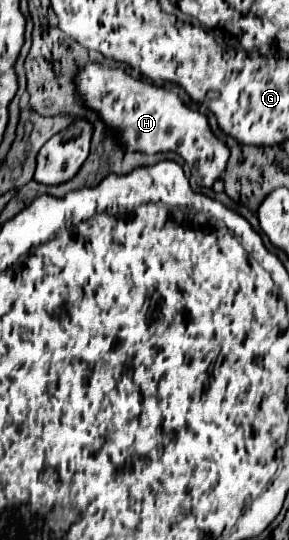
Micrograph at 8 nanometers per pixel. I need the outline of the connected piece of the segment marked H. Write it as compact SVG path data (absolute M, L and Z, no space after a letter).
M89 64L77 74L77 90L85 104L99 112L107 128L119 130L121 142L127 150L141 150L145 154L167 150L177 152L189 164L191 176L199 186L213 186L215 192L223 190L223 180L217 178L225 170L229 148L215 138L207 118L197 110L187 108L177 94L145 80L137 80L123 70L105 68L99 64Z

